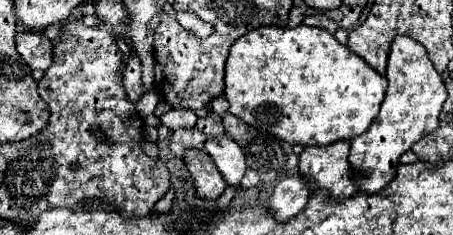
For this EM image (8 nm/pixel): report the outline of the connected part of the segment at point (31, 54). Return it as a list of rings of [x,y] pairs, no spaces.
[[[18,32],[16,50],[32,70],[46,70],[52,64],[52,42],[40,32]]]

